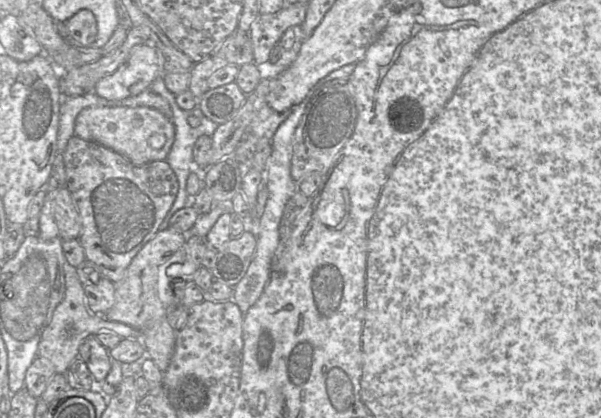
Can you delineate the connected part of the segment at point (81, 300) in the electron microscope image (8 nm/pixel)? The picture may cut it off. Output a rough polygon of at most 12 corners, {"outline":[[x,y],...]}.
{"outline":[[64,263],[65,295],[43,330],[38,356],[65,374],[88,336],[140,332],[90,310],[76,268]]}

